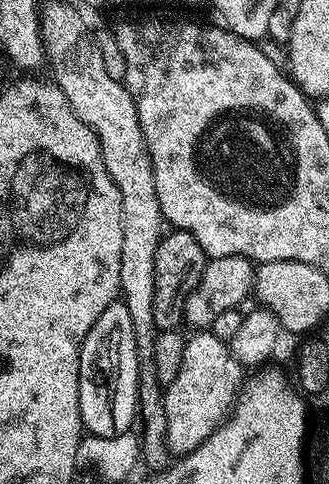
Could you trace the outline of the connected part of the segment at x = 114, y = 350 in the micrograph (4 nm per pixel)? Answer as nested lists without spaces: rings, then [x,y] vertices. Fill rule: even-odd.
[[[124,300],[110,303],[107,311],[99,315],[95,327],[87,331],[81,344],[81,362],[79,363],[79,407],[81,408],[82,426],[94,437],[110,437],[128,433],[134,428],[135,418],[139,413],[137,404],[137,336],[131,323]]]

